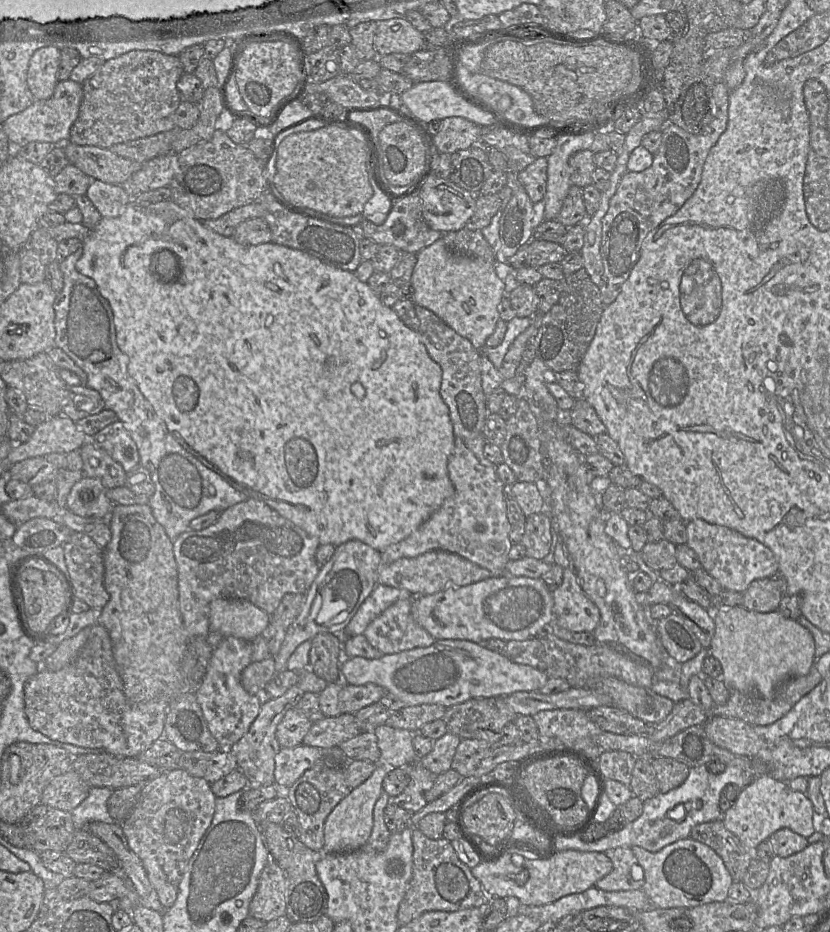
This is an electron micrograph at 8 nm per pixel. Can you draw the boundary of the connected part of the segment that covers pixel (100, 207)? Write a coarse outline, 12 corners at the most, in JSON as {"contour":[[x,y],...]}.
{"contour":[[92,180],[86,196],[102,217],[132,197],[123,185]]}

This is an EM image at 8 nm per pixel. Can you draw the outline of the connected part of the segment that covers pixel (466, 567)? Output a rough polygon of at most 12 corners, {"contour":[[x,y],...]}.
{"contour":[[431,550],[381,564],[378,584],[416,597],[493,576]]}

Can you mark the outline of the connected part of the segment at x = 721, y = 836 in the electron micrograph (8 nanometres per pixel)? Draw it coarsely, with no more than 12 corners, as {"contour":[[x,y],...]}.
{"contour":[[722,819],[694,826],[690,838],[713,849],[733,881],[742,881],[752,851]]}

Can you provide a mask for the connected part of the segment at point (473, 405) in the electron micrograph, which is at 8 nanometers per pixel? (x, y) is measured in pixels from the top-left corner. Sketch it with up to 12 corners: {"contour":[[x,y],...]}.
{"contour":[[429,309],[418,332],[442,369],[455,438],[483,434],[481,351]]}

